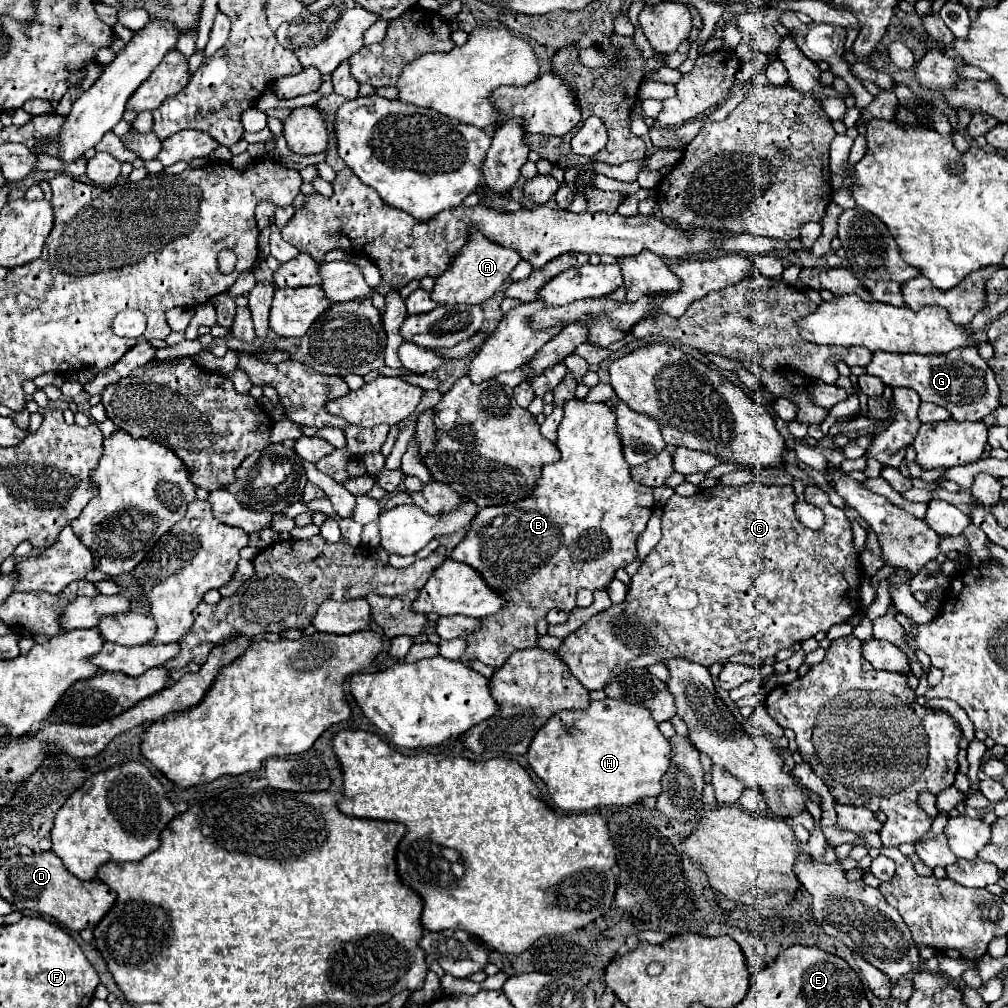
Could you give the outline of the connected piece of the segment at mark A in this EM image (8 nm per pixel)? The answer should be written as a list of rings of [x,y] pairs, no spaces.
[[[470,226],[468,244],[458,252],[448,270],[436,278],[436,286],[432,290],[432,300],[438,304],[482,304],[492,298],[494,292],[508,280],[514,266],[520,262],[520,252],[512,248],[504,248],[492,240],[488,240],[478,228]]]

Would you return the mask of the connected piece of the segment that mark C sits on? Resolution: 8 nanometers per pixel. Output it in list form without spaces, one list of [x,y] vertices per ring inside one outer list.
[[[716,484],[714,488],[706,488],[700,490],[694,496],[680,496],[674,494],[666,506],[664,506],[664,514],[662,514],[662,538],[660,542],[650,550],[650,554],[642,560],[642,566],[638,568],[638,572],[634,574],[634,588],[630,582],[630,590],[624,598],[624,602],[620,604],[612,604],[610,608],[606,608],[604,612],[598,612],[596,616],[592,616],[592,620],[588,620],[586,624],[582,624],[576,632],[572,632],[570,636],[566,636],[560,654],[562,660],[568,664],[568,668],[572,670],[572,674],[580,680],[580,684],[584,684],[584,688],[588,690],[604,690],[612,678],[618,674],[618,666],[620,670],[628,670],[628,668],[644,668],[644,666],[652,666],[658,662],[666,662],[672,658],[684,658],[702,666],[712,666],[712,664],[728,664],[730,658],[736,652],[748,652],[756,658],[772,658],[778,650],[790,648],[796,642],[804,642],[808,638],[812,638],[816,632],[828,632],[834,624],[842,624],[848,622],[848,618],[852,618],[856,612],[862,610],[862,602],[860,602],[860,584],[864,580],[864,570],[860,564],[860,556],[856,552],[854,546],[854,534],[850,528],[850,522],[846,518],[846,514],[832,506],[828,496],[824,494],[822,488],[818,486],[806,486],[804,490],[804,498],[806,502],[818,506],[824,516],[826,522],[820,530],[810,530],[806,526],[802,526],[796,520],[794,514],[794,502],[796,502],[796,494],[792,490],[792,486],[780,486],[780,484],[742,484],[742,486],[724,486],[724,484]]]

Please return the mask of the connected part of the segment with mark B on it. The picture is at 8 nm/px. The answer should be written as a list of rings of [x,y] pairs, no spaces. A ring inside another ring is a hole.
[[[568,400],[568,404],[564,404],[564,420],[558,428],[558,442],[556,442],[558,450],[560,450],[560,460],[558,462],[552,462],[552,464],[546,464],[542,468],[542,478],[538,480],[538,486],[534,490],[534,494],[526,500],[520,500],[516,504],[504,504],[504,506],[488,506],[484,510],[480,510],[474,520],[472,520],[472,526],[466,534],[466,538],[454,548],[452,552],[452,558],[458,560],[458,562],[464,562],[472,568],[476,568],[484,580],[496,588],[498,592],[502,592],[506,598],[508,598],[508,604],[492,614],[492,616],[486,616],[482,618],[482,628],[478,632],[474,632],[472,636],[466,636],[468,640],[468,650],[464,652],[464,664],[470,662],[470,660],[482,660],[484,664],[492,666],[492,668],[500,668],[516,650],[524,650],[524,648],[532,648],[536,646],[534,640],[538,640],[538,634],[536,634],[536,622],[546,618],[546,614],[556,608],[556,610],[564,610],[564,612],[570,612],[572,608],[576,608],[576,590],[580,588],[588,588],[588,590],[596,590],[596,588],[606,588],[610,582],[612,582],[612,568],[624,568],[628,566],[634,558],[636,558],[636,542],[638,542],[638,536],[644,532],[646,528],[646,522],[652,514],[652,508],[654,508],[654,490],[650,486],[642,486],[638,482],[632,480],[632,474],[630,474],[630,464],[624,460],[624,452],[622,452],[622,444],[620,444],[620,436],[616,436],[616,410],[614,410],[614,400],[608,400],[608,402],[582,402],[582,400]]]

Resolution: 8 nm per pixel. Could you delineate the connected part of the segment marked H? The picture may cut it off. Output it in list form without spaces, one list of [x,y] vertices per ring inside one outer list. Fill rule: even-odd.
[[[606,698],[602,702],[592,702],[586,710],[562,710],[558,714],[554,714],[536,734],[536,738],[532,740],[530,744],[530,750],[528,750],[528,762],[532,766],[532,770],[536,772],[536,776],[546,784],[548,788],[548,794],[550,798],[554,800],[554,804],[566,812],[584,812],[588,808],[594,808],[594,806],[630,806],[634,802],[638,802],[638,798],[658,798],[660,792],[662,792],[662,778],[664,774],[668,772],[670,768],[670,762],[672,760],[672,744],[662,736],[662,732],[658,730],[658,722],[652,720],[648,708],[644,706],[636,706],[636,704],[628,704],[626,700],[612,700],[612,698]]]

